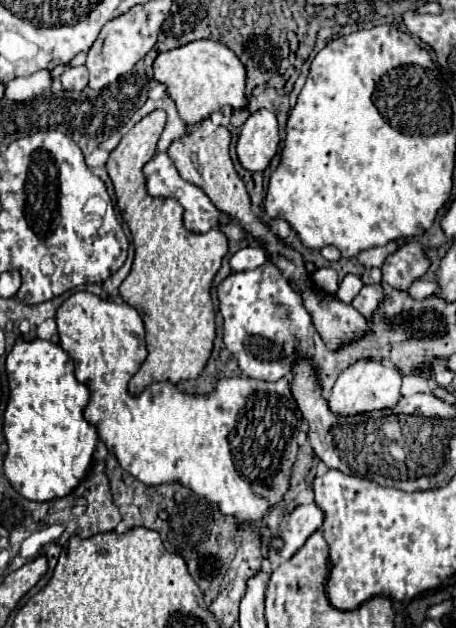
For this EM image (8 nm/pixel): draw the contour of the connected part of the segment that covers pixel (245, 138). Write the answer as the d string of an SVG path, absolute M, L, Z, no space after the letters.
M267 109L255 111L243 123L237 139L237 157L241 167L247 171L265 171L277 153L277 145L277 117Z

